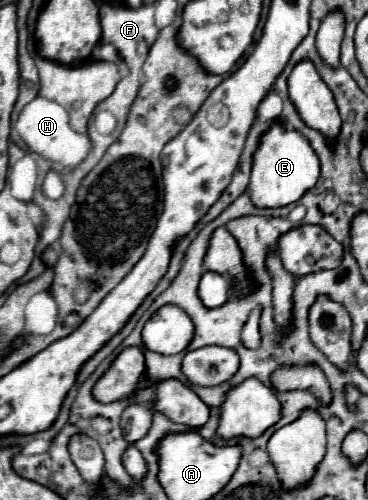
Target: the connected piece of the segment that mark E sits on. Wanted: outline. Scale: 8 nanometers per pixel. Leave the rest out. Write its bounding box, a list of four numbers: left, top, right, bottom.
[249,124,319,208]

